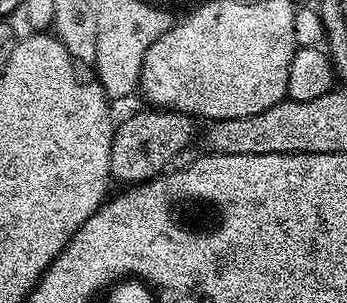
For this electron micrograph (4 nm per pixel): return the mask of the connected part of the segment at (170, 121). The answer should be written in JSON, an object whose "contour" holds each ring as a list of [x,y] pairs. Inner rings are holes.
{"contour":[[[169,109],[146,110],[150,111],[138,111],[114,128],[110,177],[117,182],[119,179],[122,185],[137,185],[158,178],[194,139],[195,120],[191,116]]]}

